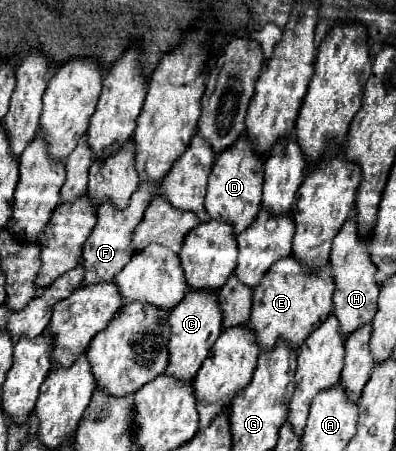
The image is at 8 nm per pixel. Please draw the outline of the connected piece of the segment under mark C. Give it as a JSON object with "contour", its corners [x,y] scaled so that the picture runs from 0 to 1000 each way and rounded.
{"contour":[[[477,643],[467,665],[437,683],[427,701],[432,741],[422,754],[427,772],[427,807],[412,829],[437,834],[457,851],[482,851],[513,798],[528,789],[543,754],[558,741],[558,692],[548,692],[548,647],[503,647]]]}

